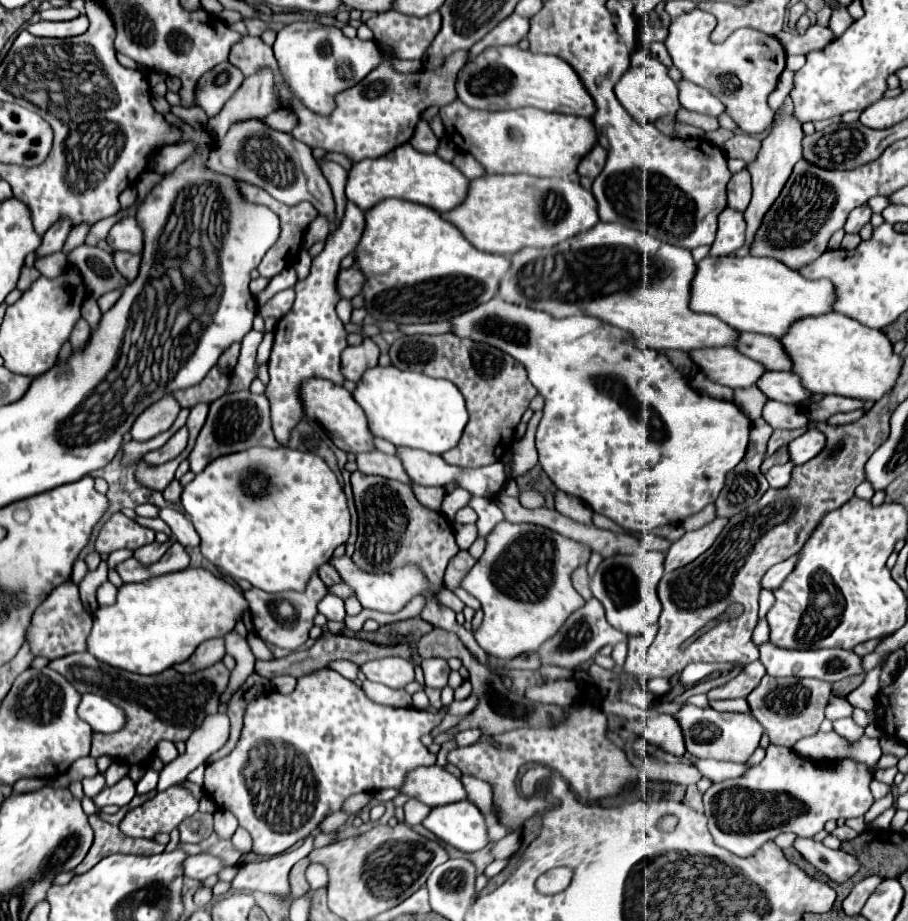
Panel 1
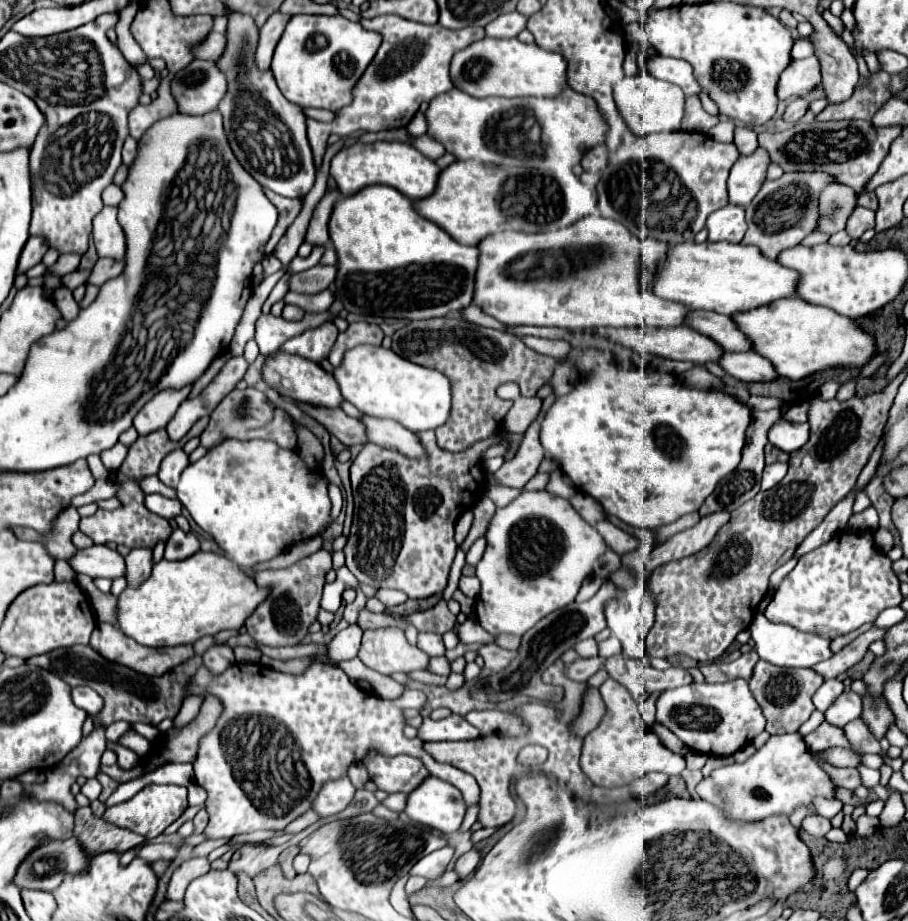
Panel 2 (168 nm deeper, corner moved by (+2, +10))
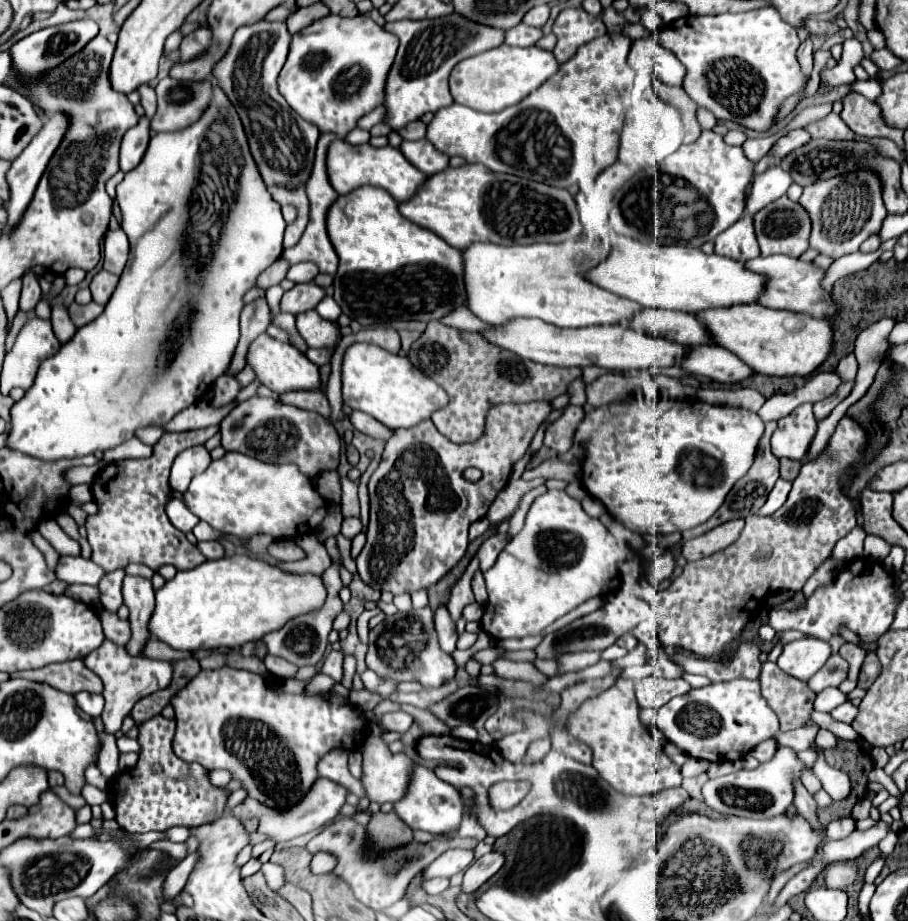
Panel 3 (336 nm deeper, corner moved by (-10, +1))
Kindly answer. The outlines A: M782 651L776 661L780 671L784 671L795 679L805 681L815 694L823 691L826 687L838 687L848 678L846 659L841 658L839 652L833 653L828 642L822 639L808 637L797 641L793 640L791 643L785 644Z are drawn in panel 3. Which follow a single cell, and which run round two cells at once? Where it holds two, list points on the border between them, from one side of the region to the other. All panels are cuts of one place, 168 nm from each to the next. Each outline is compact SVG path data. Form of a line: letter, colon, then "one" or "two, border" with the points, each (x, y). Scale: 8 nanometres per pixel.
A: two, border (832, 652), (823, 664), (805, 681)

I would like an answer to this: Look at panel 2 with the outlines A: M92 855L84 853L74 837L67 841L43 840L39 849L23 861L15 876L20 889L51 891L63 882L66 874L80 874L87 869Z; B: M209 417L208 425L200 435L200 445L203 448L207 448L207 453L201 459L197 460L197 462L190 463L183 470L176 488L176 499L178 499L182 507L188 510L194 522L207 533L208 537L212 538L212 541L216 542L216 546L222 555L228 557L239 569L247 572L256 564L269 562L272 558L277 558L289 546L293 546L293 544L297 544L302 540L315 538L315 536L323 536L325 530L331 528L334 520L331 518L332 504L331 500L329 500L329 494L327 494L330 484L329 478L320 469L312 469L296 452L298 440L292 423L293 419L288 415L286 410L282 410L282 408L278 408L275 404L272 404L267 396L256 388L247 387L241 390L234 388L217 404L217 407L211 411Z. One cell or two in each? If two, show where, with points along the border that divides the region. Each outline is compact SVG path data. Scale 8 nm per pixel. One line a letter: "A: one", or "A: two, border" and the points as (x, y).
A: one
B: two, border (295, 450), (269, 439), (228, 438), (208, 451)

